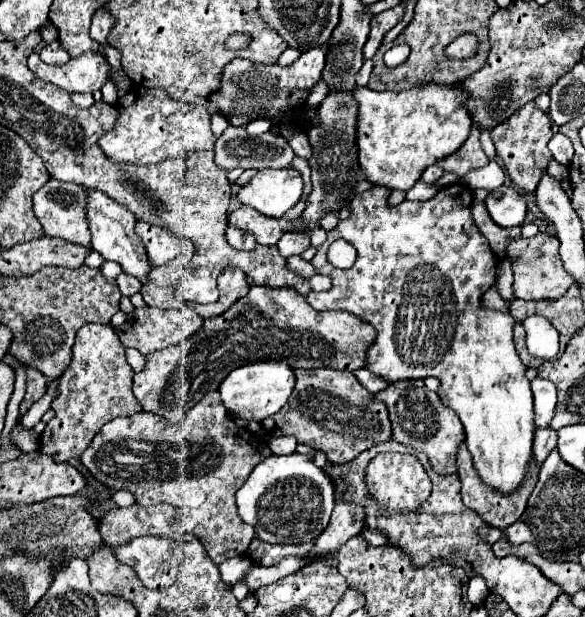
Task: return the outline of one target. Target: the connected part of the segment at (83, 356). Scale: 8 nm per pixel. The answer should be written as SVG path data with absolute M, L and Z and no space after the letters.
M90 323L77 332L72 363L58 379L58 397L52 403L56 417L40 435L42 453L50 455L56 463L80 457L90 447L94 435L104 423L114 417L128 417L142 411L138 399L132 393L134 371L124 357L124 345L120 345L110 325Z

